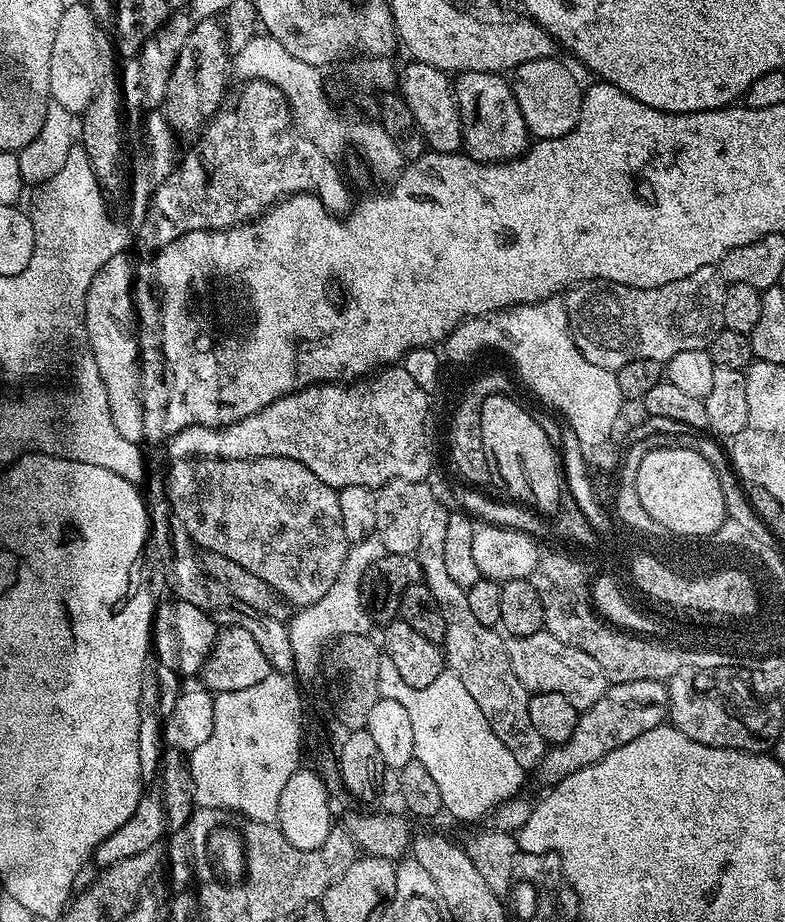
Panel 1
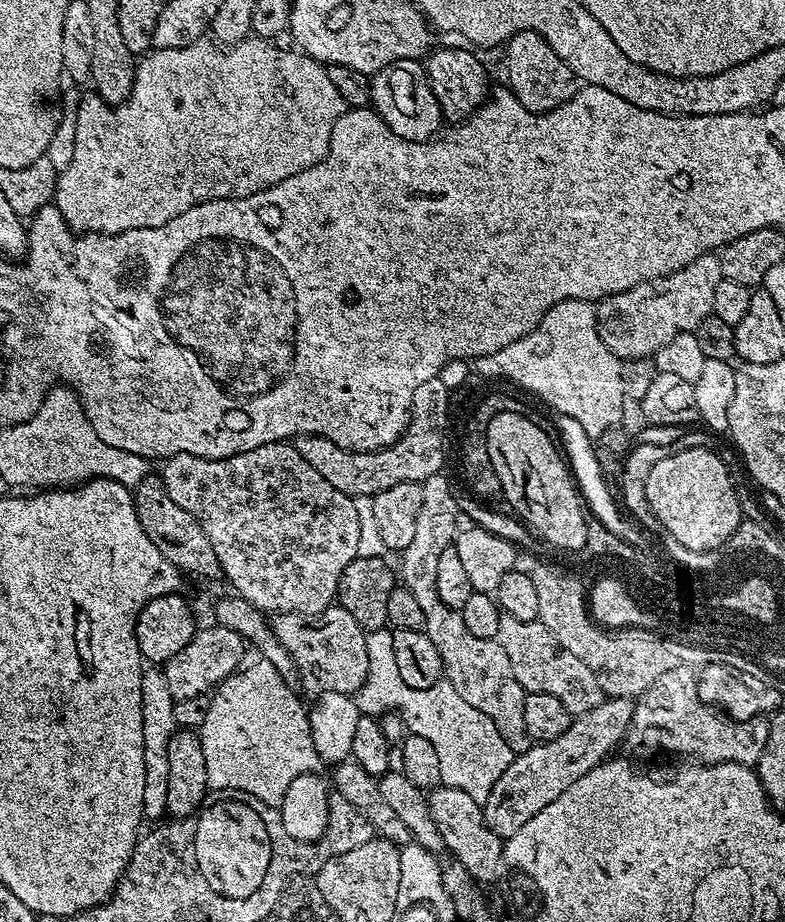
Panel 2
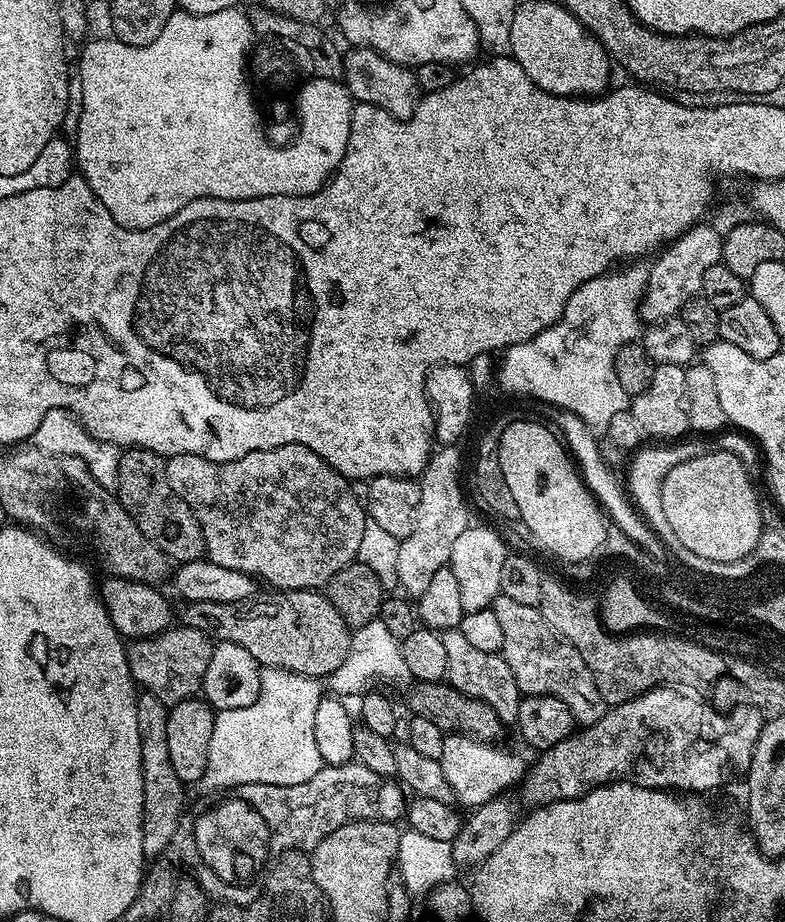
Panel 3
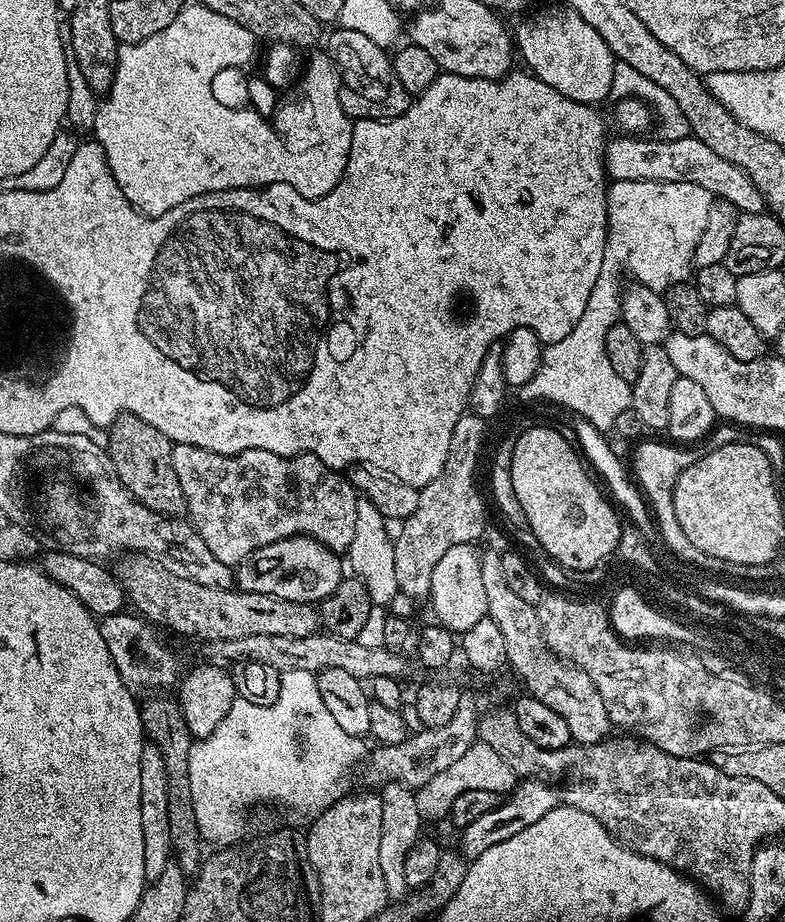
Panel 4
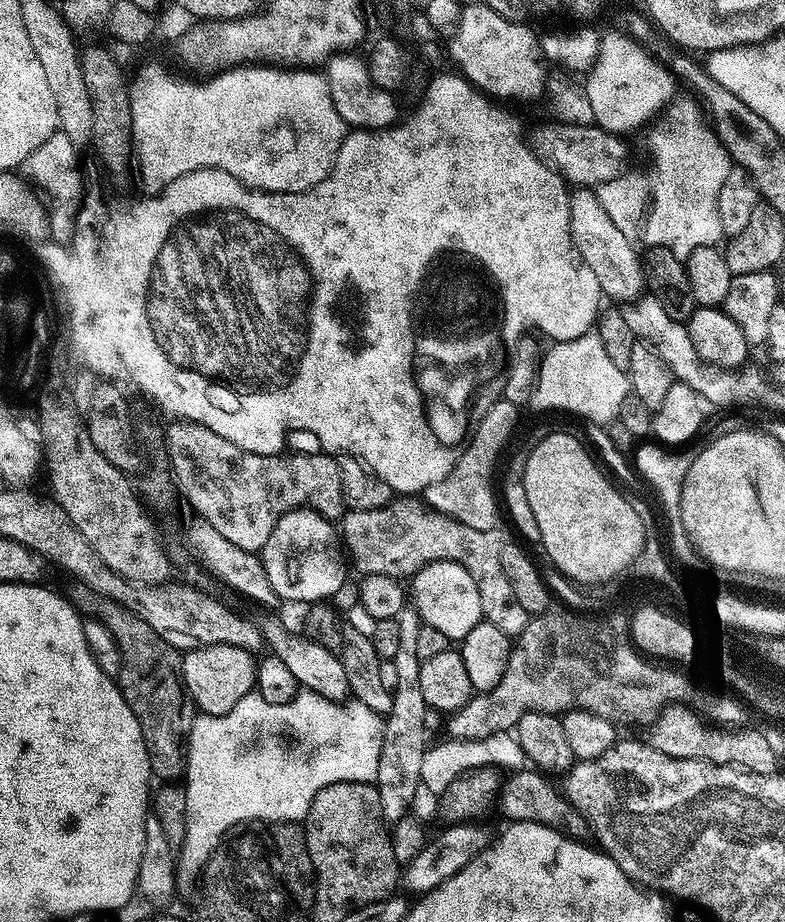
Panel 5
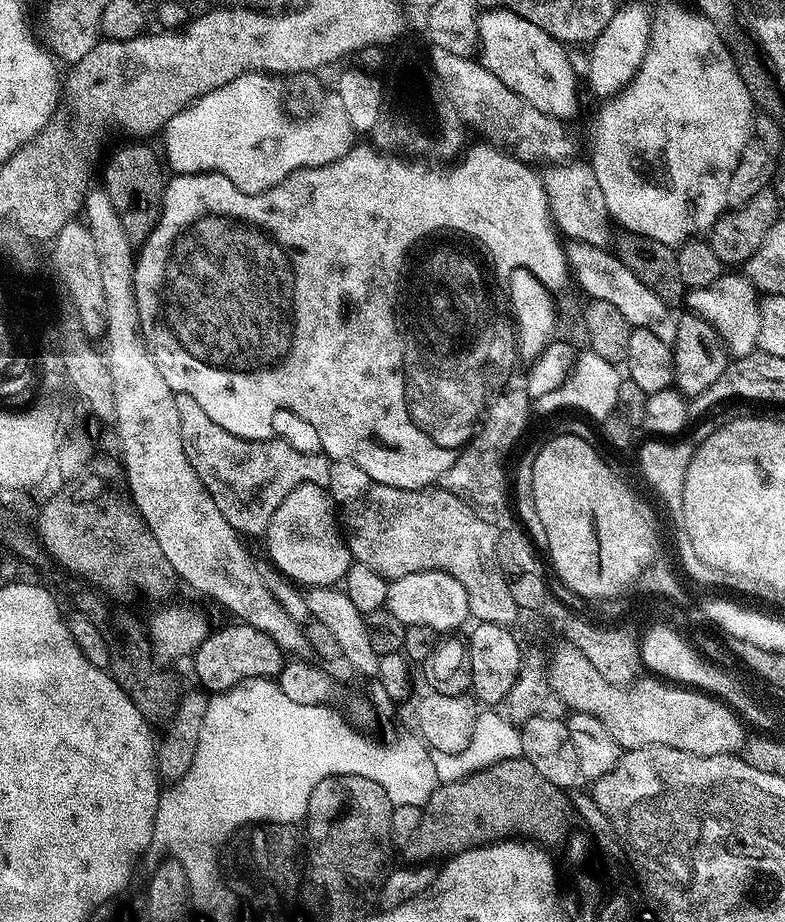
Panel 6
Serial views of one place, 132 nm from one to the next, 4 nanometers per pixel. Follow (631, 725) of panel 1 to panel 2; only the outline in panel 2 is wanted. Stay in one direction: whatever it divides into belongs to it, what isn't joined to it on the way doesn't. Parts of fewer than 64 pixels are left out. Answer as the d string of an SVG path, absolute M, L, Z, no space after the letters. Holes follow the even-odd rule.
M605 698L594 710L579 713L558 738L541 740L525 752L515 753L510 766L502 770L502 778L494 782L490 794L482 801L486 826L501 838L518 834L538 810L546 810L562 790L570 790L582 774L603 764L613 755L614 748L625 743L635 709L629 698Z

